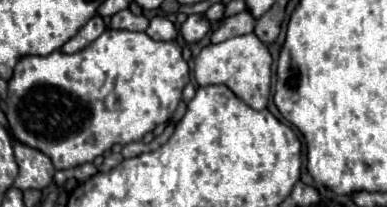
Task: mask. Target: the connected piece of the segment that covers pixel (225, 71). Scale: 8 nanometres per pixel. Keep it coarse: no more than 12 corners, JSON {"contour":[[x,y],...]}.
{"contour":[[255,34],[205,46],[199,86],[225,84],[263,110],[273,58]]}

